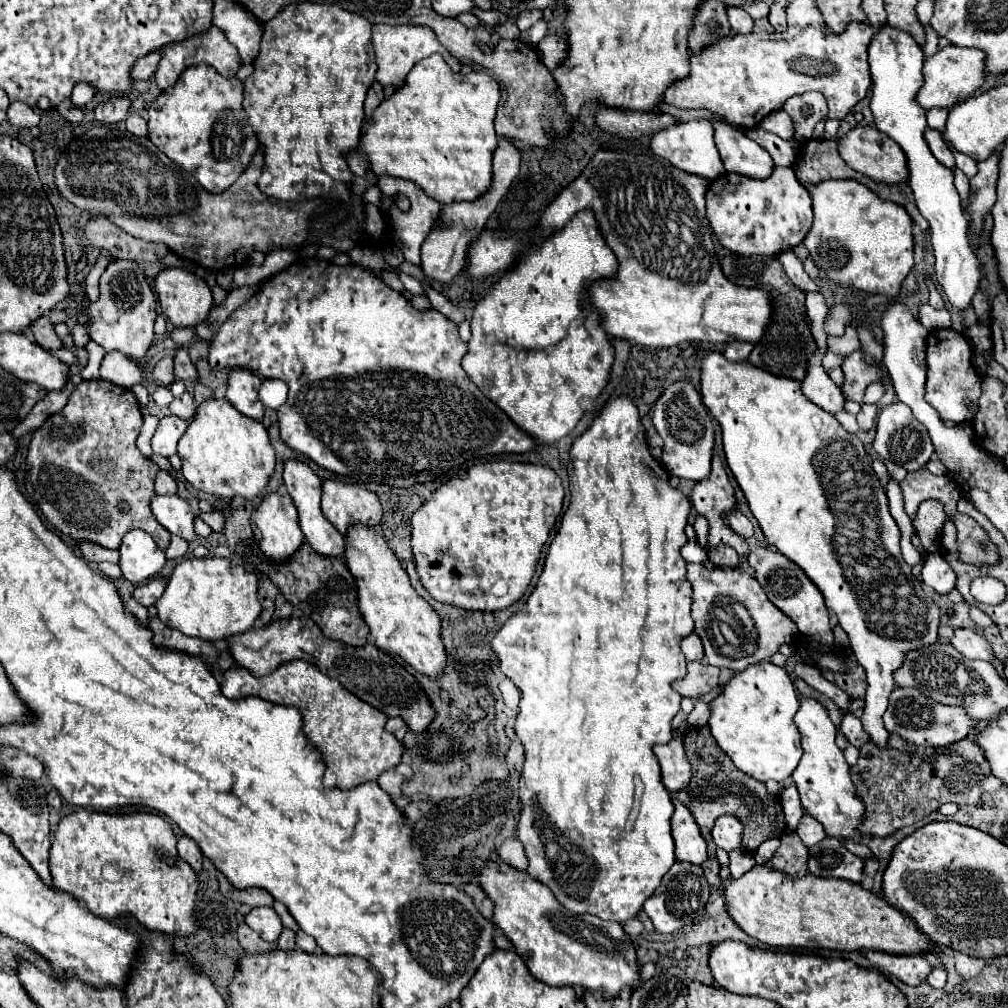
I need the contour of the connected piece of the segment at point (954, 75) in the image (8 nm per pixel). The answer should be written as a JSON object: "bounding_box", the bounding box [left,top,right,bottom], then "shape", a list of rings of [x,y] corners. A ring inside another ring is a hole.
{"bounding_box":[917,45,985,111],"shape":[[[945,45],[935,55],[925,59],[925,67],[923,67],[925,83],[923,83],[921,91],[917,93],[917,103],[929,111],[933,107],[949,109],[957,103],[965,101],[969,95],[973,95],[985,83],[985,63],[983,63],[983,59],[985,59],[985,53],[981,53],[979,49]]]}

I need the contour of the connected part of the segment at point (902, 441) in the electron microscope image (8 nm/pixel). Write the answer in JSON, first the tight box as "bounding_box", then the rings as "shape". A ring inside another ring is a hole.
{"bounding_box":[873,401,935,471],"shape":[[[899,401],[887,405],[879,413],[879,419],[877,419],[877,425],[875,425],[873,449],[875,449],[875,453],[879,455],[881,461],[891,461],[891,463],[895,463],[899,467],[905,467],[907,471],[917,471],[919,467],[923,467],[931,459],[931,455],[935,451],[925,425],[921,425],[913,417],[911,409],[905,403],[899,403]]]}

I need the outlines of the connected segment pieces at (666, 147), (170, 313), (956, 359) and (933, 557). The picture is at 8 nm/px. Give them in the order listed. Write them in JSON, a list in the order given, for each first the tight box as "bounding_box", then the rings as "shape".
[{"bounding_box":[649,119,725,179],"shape":[[[701,119],[701,121],[689,121],[689,123],[681,123],[681,125],[673,125],[673,127],[665,127],[661,131],[657,131],[651,141],[649,147],[655,155],[667,159],[673,167],[693,173],[693,175],[701,175],[705,179],[715,179],[719,175],[725,173],[719,151],[715,147],[713,141],[713,127],[709,125],[709,121]]]},{"bounding_box":[155,269,213,327],"shape":[[[163,269],[155,277],[155,289],[163,315],[175,327],[197,327],[213,307],[211,289],[197,275],[183,269]]]},{"bounding_box":[925,329,981,425],"shape":[[[937,329],[927,337],[927,383],[925,399],[933,405],[945,423],[961,425],[971,417],[965,401],[977,403],[981,397],[981,375],[973,369],[973,349],[967,337],[955,329]]]},{"bounding_box":[921,553,957,593],"shape":[[[927,553],[921,573],[923,573],[923,581],[931,585],[937,593],[949,593],[957,583],[955,571],[943,559],[941,553]]]}]

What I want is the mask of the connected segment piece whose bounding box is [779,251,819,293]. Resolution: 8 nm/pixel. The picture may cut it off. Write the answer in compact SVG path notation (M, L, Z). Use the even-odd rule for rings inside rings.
M785 251L779 255L779 261L785 267L785 273L789 275L789 279L793 281L793 285L797 285L797 289L801 291L819 291L819 285L805 273L801 261L793 255L793 251Z

